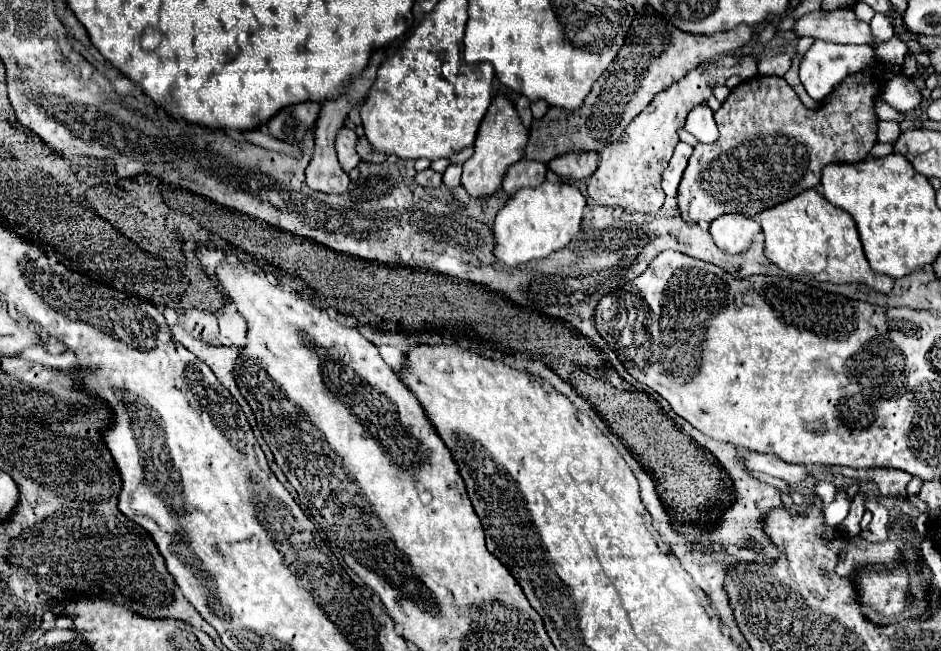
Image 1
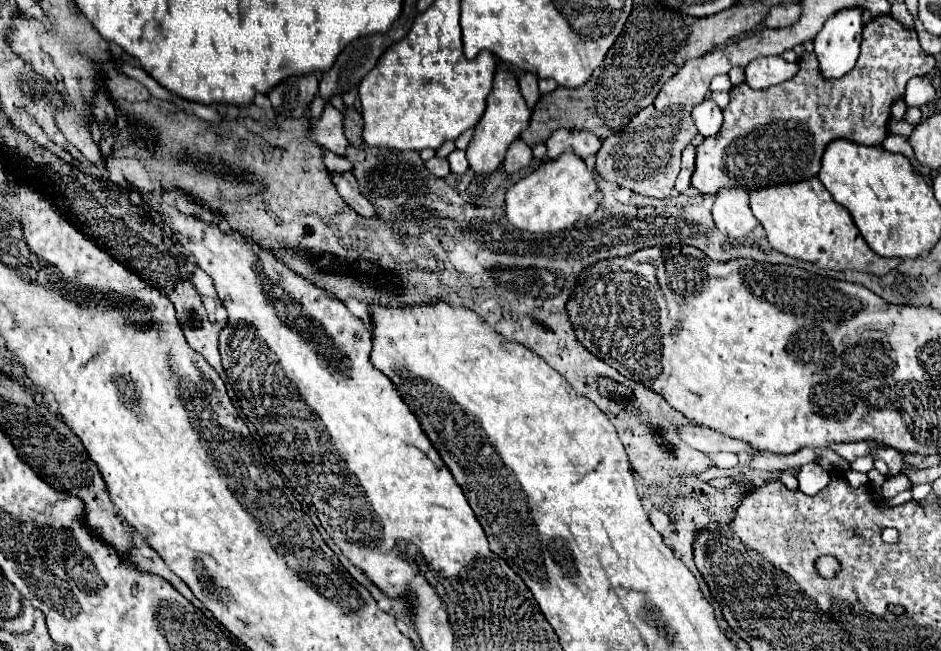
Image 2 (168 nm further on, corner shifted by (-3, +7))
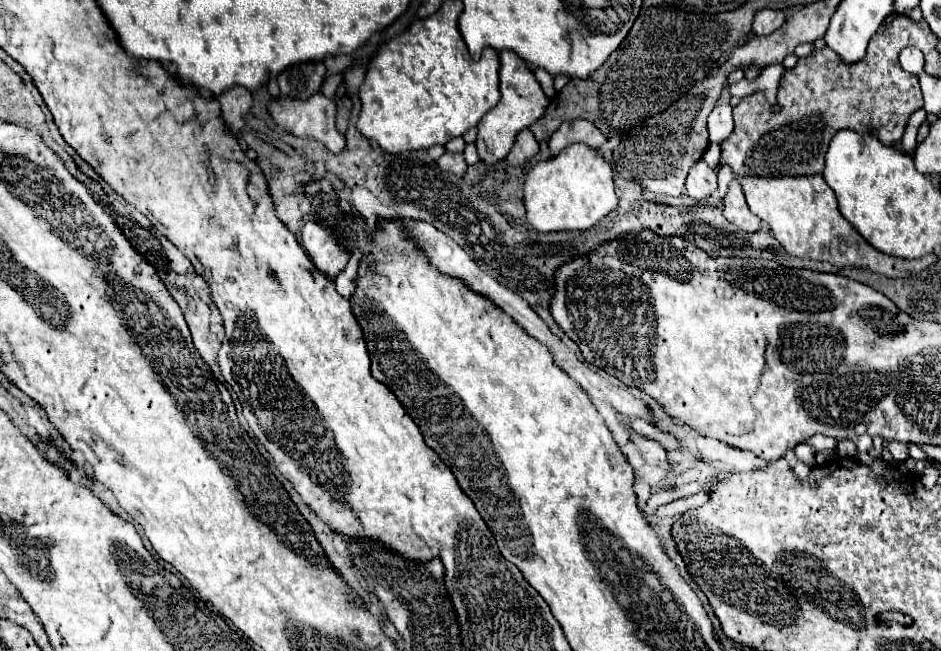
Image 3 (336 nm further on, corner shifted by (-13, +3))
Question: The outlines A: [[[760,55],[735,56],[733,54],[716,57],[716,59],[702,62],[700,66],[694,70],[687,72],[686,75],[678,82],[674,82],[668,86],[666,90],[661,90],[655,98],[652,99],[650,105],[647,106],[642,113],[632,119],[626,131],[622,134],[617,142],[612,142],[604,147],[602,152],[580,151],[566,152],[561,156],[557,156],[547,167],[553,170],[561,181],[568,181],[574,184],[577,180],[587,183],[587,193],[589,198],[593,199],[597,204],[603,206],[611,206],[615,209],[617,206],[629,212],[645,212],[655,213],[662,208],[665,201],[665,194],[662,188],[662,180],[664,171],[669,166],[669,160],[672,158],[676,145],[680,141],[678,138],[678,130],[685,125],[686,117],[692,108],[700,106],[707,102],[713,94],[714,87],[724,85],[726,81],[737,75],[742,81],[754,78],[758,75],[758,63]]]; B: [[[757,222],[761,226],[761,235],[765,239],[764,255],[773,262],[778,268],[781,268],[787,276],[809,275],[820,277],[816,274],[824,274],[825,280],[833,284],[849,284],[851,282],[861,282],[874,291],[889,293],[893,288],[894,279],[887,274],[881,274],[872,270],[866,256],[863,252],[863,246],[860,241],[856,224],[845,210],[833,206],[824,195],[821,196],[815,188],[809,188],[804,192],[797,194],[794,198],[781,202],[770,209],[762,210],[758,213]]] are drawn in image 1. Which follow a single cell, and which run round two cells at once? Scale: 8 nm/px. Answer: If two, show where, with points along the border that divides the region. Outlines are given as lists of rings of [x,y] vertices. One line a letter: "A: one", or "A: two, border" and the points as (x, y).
A: two, border (599, 152), (596, 167), (586, 182)
B: one

